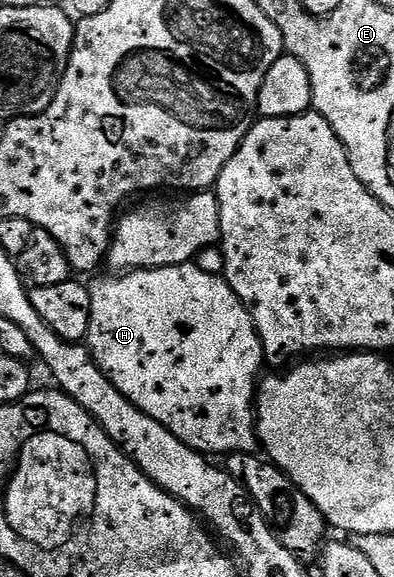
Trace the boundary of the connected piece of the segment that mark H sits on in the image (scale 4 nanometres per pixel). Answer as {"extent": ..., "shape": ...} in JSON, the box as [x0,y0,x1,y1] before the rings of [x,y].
{"extent":[86,262,265,457],"shape":[[[195,262],[183,263],[177,267],[151,267],[141,271],[125,271],[123,273],[113,274],[113,279],[100,279],[96,284],[90,287],[90,329],[86,346],[92,352],[92,360],[100,366],[102,373],[142,413],[154,417],[178,441],[190,445],[190,449],[203,453],[205,456],[221,455],[227,457],[233,453],[252,453],[257,450],[258,440],[256,438],[256,393],[258,390],[258,380],[261,378],[262,370],[260,366],[265,366],[264,347],[260,343],[260,335],[256,332],[254,321],[248,312],[248,306],[236,296],[234,289],[229,285],[227,279],[219,274],[211,275],[208,271],[196,267]]]}

